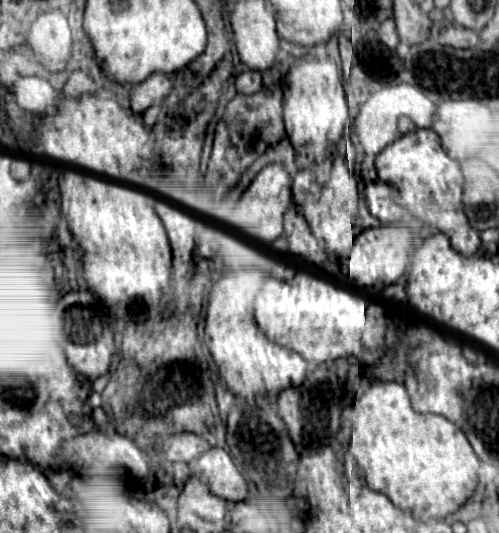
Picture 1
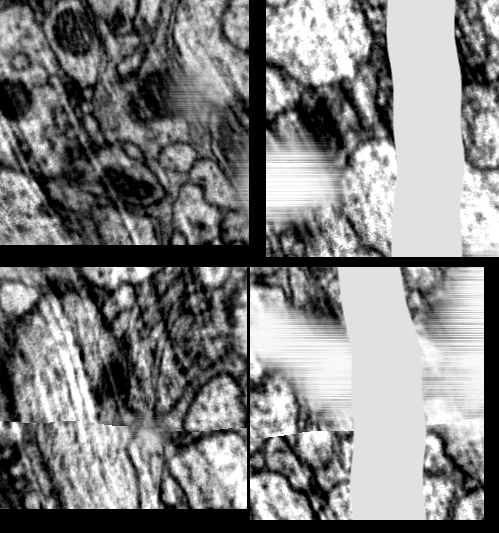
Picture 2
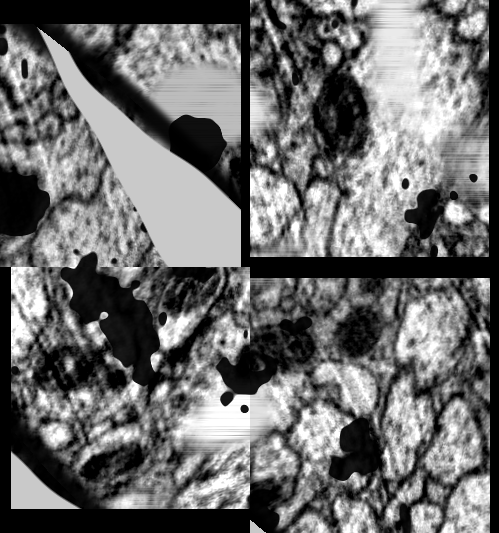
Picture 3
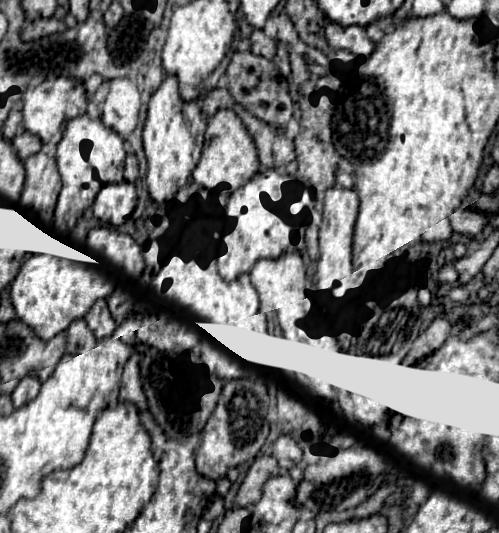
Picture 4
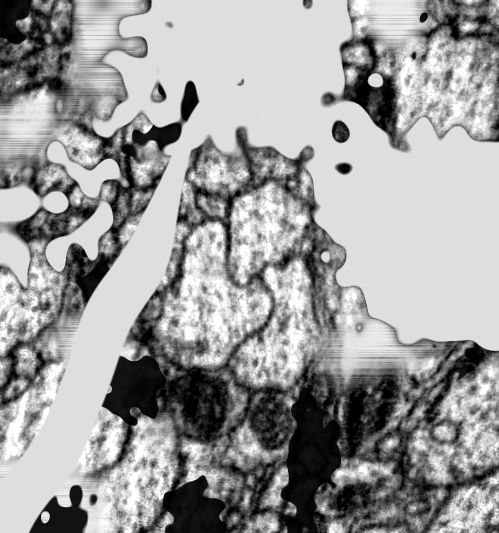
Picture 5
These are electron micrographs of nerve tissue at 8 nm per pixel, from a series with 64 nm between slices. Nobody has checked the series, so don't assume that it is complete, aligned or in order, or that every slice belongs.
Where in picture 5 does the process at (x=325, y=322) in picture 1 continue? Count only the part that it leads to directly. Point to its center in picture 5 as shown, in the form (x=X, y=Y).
(x=207, y=316)

